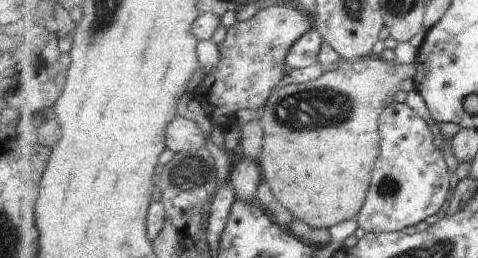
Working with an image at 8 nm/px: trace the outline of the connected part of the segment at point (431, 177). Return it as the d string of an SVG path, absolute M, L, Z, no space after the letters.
M395 101L381 113L380 137L380 153L373 167L372 185L364 209L355 220L359 227L365 233L392 233L415 227L427 217L445 210L450 199L451 175L427 121L407 103Z

